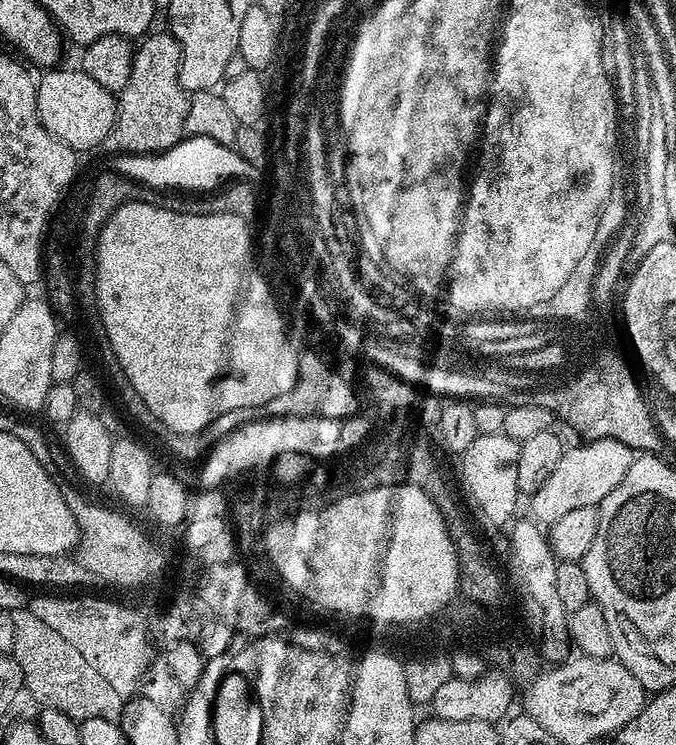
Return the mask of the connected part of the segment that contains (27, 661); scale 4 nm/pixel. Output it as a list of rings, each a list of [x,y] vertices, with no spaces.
[[[27,607],[13,611],[12,617],[12,652],[16,666],[23,687],[28,688],[40,708],[62,710],[62,714],[77,722],[90,718],[119,721],[125,697],[118,695],[114,686],[110,686],[110,682],[106,682],[106,678],[102,678],[102,674],[98,674],[98,670],[94,670],[94,666],[90,666],[90,662],[86,662],[86,658],[82,658],[82,654],[78,654],[78,650],[70,646],[70,642],[66,642],[66,638],[62,638],[62,634],[50,630],[50,626],[42,622],[42,618],[34,618],[34,614]]]

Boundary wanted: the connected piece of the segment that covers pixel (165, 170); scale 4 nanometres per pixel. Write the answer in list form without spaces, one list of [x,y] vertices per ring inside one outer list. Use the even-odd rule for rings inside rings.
[[[189,135],[173,148],[155,154],[117,155],[115,171],[150,188],[183,190],[188,194],[204,194],[221,187],[224,175],[224,148],[210,137]]]

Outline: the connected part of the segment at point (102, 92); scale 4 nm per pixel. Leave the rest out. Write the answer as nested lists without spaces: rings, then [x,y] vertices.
[[[48,70],[43,73],[44,77],[39,77],[36,86],[36,101],[38,102],[38,118],[54,138],[58,138],[66,146],[70,146],[77,154],[88,152],[91,148],[96,148],[105,139],[111,137],[112,129],[116,126],[116,106],[117,97],[106,90],[106,86],[98,86],[90,74],[83,70],[76,72],[56,72],[60,70]]]

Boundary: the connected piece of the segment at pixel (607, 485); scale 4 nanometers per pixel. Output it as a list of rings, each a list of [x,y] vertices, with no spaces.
[[[589,440],[580,442],[577,448],[569,447],[562,454],[562,462],[558,462],[554,474],[542,482],[542,486],[530,497],[531,515],[541,525],[550,526],[558,522],[558,518],[570,514],[570,510],[596,508],[626,478],[626,470],[630,470],[634,452],[630,446],[614,440]]]

